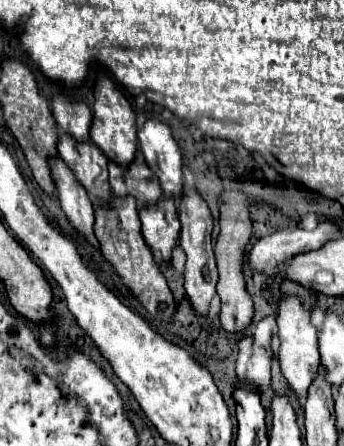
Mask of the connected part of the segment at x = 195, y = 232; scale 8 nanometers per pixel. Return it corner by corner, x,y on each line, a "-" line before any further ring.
185,188
185,198
179,202
179,220
181,220
181,248
185,250
187,262
185,262
185,292
191,302
191,308
197,316
209,314
209,302
215,296
217,286
217,264
213,254
213,242
211,242
211,230
213,230
213,218
205,204
205,200
195,192

